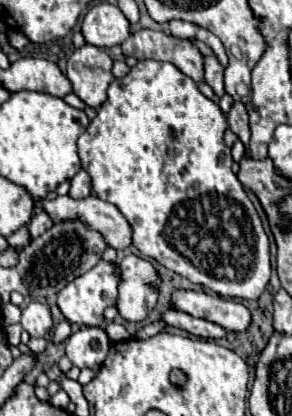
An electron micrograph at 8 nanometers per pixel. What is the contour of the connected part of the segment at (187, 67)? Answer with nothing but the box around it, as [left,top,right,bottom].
[122,29,214,97]

